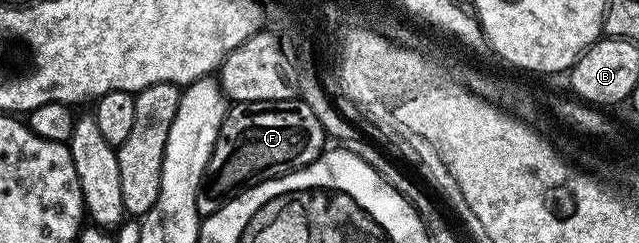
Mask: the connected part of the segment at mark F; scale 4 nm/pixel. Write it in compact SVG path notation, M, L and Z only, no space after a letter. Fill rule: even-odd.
M297 97L283 102L240 102L231 105L226 111L220 136L216 140L208 168L202 177L202 187L196 196L199 215L216 213L229 198L266 178L277 178L279 174L288 174L291 170L300 170L308 163L315 162L327 142L328 135L320 120L313 114L312 108Z

